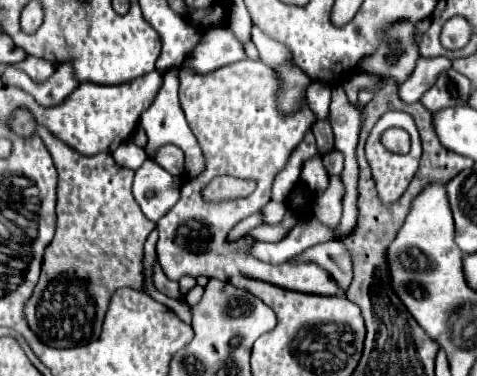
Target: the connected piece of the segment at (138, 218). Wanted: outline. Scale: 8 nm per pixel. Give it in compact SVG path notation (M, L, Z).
M37 126L35 132L43 138L47 150L55 160L59 172L57 184L57 232L53 242L45 250L41 278L25 302L25 318L29 328L37 338L51 348L73 348L85 346L99 338L109 300L117 288L137 288L143 290L143 244L149 232L155 228L151 220L145 218L139 204L131 194L133 174L127 168L117 168L111 154L100 153L96 156L83 156L59 138L55 138L45 126Z

